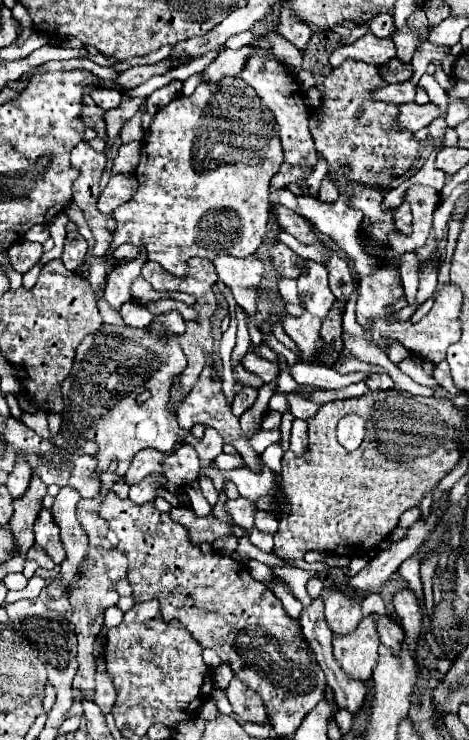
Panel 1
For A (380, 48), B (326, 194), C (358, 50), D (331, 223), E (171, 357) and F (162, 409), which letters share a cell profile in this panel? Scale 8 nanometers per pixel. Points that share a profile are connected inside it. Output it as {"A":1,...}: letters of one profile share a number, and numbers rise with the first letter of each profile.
{"A":1,"B":2,"C":1,"D":3,"E":4,"F":4}

